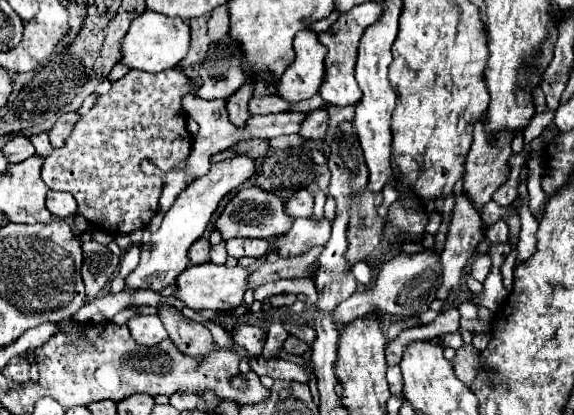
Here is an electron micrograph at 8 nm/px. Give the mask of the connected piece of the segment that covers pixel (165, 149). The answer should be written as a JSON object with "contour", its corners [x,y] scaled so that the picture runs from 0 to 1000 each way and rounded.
{"contour":[[[225,169],[211,193],[197,198],[193,217],[166,246],[166,255],[138,284],[117,342],[99,357],[75,395],[75,434],[89,458],[124,463],[138,492],[134,516],[141,516],[166,549],[176,549],[190,564],[228,564],[242,549],[253,549],[270,520],[277,492],[277,467],[284,429],[274,419],[256,424],[246,410],[246,390],[260,386],[284,419],[287,410],[305,405],[333,357],[333,323],[326,318],[322,270],[315,260],[315,231],[333,222],[333,193],[308,169],[287,169],[280,178],[253,178],[246,169]]]}

